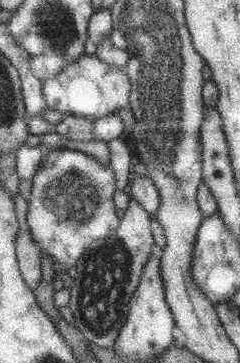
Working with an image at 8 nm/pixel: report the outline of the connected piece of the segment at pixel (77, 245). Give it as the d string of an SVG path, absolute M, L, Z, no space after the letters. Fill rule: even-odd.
M54 149L41 166L39 173L32 180L31 195L29 201L29 213L27 215L30 234L34 236L34 242L40 245L41 250L46 250L54 258L56 273L60 270L68 271L76 267L92 245L92 242L106 239L110 234L115 235L122 223L122 212L114 205L114 191L118 189L118 177L111 169L111 165L100 165L100 161L88 153L72 151L72 149Z

